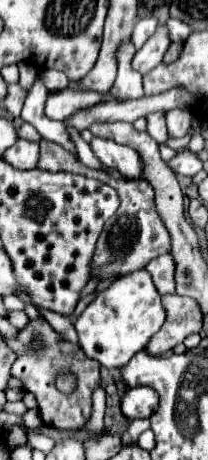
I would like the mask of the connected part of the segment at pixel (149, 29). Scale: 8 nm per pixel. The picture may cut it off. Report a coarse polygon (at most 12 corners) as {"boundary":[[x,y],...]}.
{"boundary":[[153,17],[137,21],[131,37],[139,49],[155,33]]}

